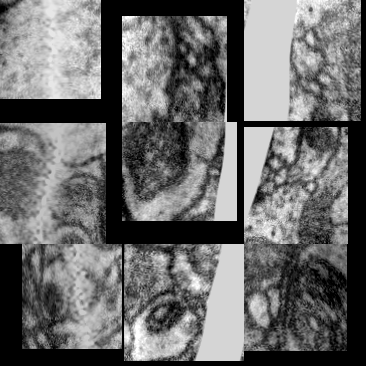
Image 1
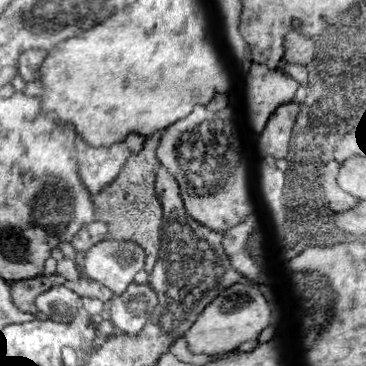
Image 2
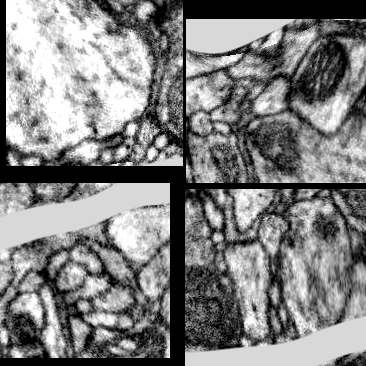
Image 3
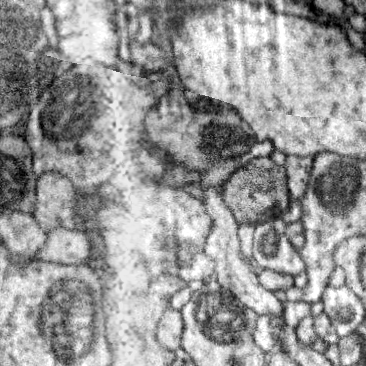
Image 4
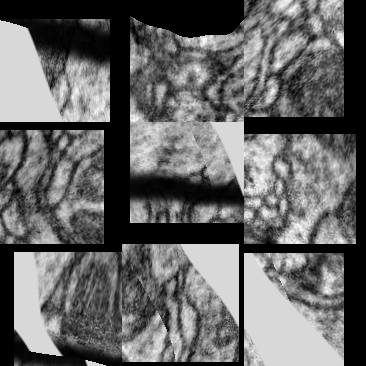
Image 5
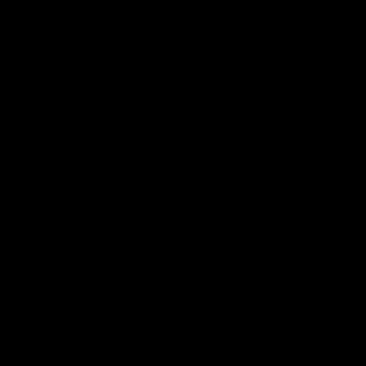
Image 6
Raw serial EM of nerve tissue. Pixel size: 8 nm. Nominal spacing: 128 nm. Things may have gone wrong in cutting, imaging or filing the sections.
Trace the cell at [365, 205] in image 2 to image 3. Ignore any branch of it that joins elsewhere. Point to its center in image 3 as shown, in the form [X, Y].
[270, 101]

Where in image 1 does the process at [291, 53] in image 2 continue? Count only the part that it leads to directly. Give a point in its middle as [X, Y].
[306, 62]

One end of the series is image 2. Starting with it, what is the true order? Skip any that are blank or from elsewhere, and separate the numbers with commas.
2, 1, 4, 5, 3

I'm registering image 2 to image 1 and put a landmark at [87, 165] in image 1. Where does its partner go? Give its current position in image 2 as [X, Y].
[140, 151]

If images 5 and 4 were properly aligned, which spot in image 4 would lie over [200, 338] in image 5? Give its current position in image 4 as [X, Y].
[163, 340]

